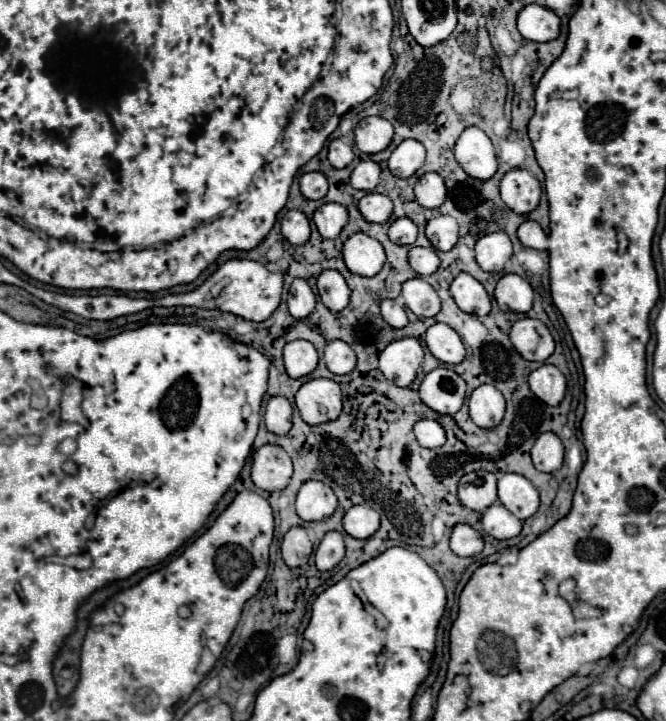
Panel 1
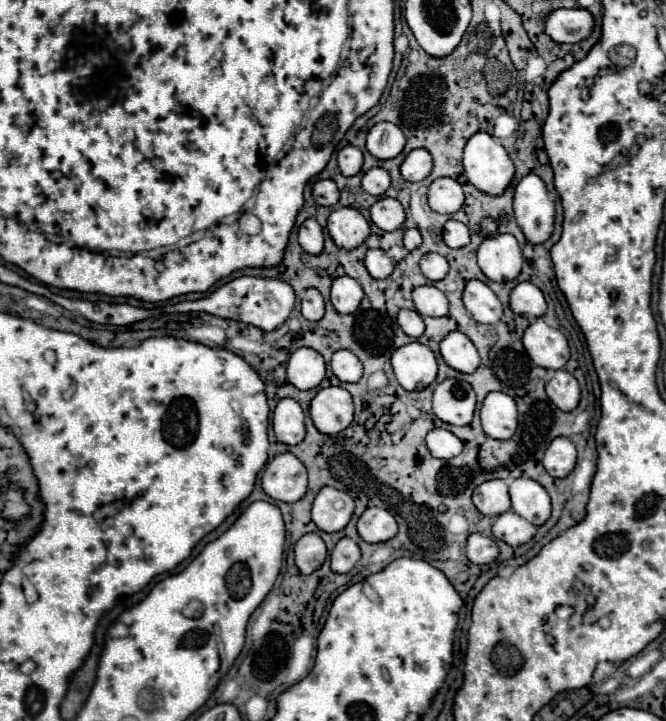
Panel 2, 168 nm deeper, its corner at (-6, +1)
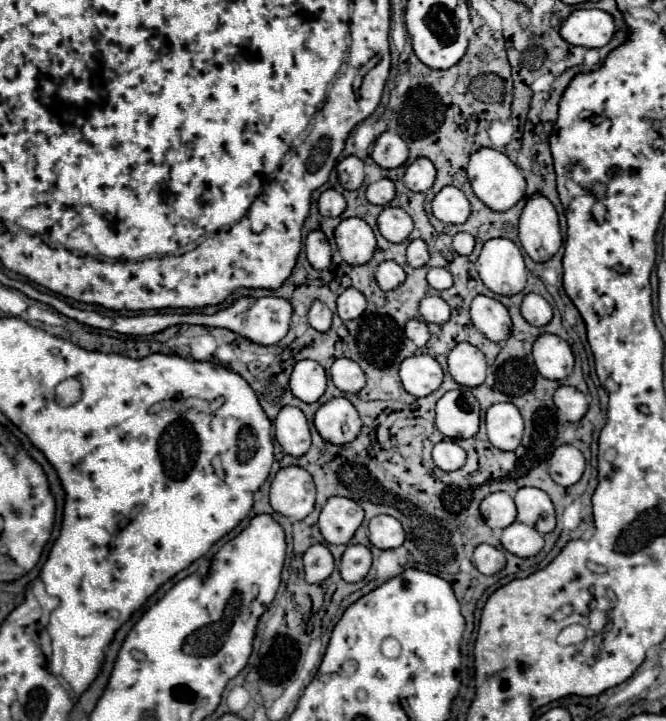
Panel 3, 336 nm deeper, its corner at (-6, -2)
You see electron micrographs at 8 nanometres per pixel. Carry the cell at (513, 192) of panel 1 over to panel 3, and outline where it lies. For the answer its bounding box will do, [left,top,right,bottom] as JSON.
[519,194,561,262]

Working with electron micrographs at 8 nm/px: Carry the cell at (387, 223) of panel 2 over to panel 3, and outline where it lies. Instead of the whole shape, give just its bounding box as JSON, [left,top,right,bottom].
[377,206,413,242]

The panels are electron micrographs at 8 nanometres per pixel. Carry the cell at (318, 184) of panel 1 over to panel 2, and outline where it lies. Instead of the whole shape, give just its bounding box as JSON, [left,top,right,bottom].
[313,179,339,207]

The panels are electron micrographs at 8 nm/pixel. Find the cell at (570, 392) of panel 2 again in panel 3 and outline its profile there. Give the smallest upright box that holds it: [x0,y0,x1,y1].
[553,386,587,422]

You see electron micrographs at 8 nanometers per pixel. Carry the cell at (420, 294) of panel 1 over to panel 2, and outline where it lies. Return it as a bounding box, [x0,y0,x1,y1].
[413,285,449,317]

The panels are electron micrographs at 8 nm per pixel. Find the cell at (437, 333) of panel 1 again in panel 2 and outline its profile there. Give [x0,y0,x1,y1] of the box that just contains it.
[441,331,481,373]

